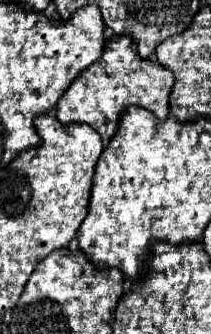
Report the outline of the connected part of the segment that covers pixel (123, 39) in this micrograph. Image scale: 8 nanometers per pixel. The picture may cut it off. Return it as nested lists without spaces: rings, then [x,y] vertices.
[[[115,34],[103,50],[103,58],[95,62],[95,66],[89,66],[79,78],[75,78],[75,84],[59,98],[57,102],[57,120],[61,124],[71,124],[71,122],[83,122],[95,128],[103,142],[107,144],[111,136],[117,130],[121,112],[131,106],[145,106],[157,118],[167,118],[169,116],[169,92],[173,88],[173,72],[163,68],[157,60],[151,58],[141,58],[135,50],[135,42],[127,36]]]

